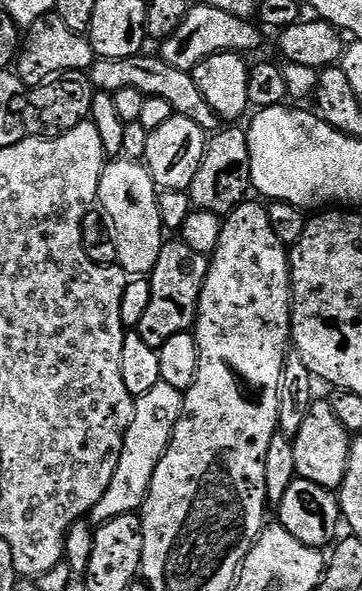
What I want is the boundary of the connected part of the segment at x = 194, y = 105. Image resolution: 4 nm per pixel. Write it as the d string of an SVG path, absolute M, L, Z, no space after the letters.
M147 55L96 59L89 69L92 86L103 94L113 94L117 90L141 90L143 96L165 98L165 102L173 106L176 116L193 118L193 122L197 122L197 126L201 126L208 134L220 131L219 115L215 113L213 106L209 106L209 102L205 102L205 97L202 96L201 90L197 90L197 82L193 82L190 72L182 72L169 66L169 62L165 62L158 55Z

